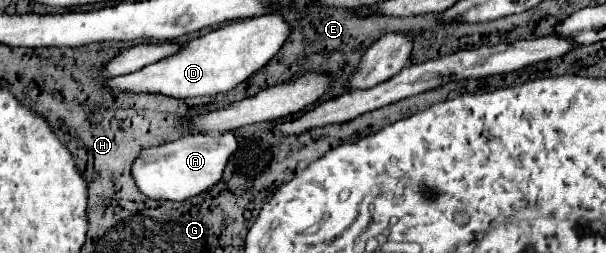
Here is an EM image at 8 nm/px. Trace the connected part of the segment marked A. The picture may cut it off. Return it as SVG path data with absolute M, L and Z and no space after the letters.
M234 132L224 134L190 134L180 140L140 150L132 162L132 178L136 188L152 200L182 202L206 192L210 186L222 180L224 168L238 150L238 136Z

